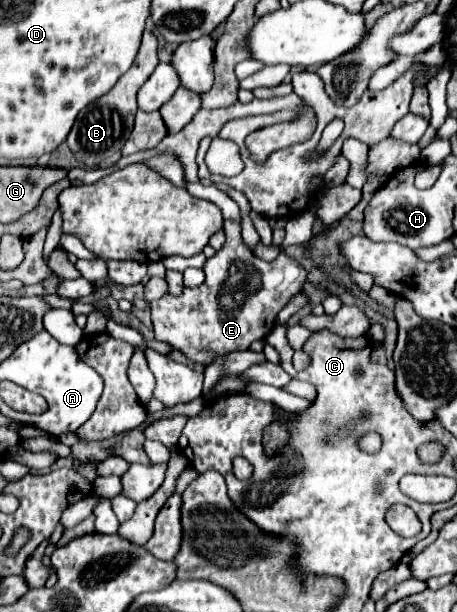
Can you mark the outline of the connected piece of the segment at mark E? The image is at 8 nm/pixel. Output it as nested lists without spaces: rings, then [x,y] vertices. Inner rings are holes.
[[[224,221],[224,229],[226,229],[226,243],[220,251],[214,253],[214,257],[206,259],[204,263],[204,273],[206,279],[200,287],[184,287],[184,291],[180,295],[164,295],[158,301],[150,303],[150,311],[152,311],[152,325],[154,325],[154,337],[162,343],[168,343],[170,347],[178,349],[180,353],[184,353],[192,363],[198,365],[212,365],[216,357],[224,357],[232,351],[244,351],[250,347],[250,343],[254,339],[264,339],[272,327],[276,325],[276,315],[278,311],[288,303],[288,299],[298,293],[306,281],[306,271],[302,269],[302,265],[288,257],[288,255],[280,255],[276,261],[268,263],[258,259],[244,243],[240,237],[240,225],[232,223],[232,221]]]

